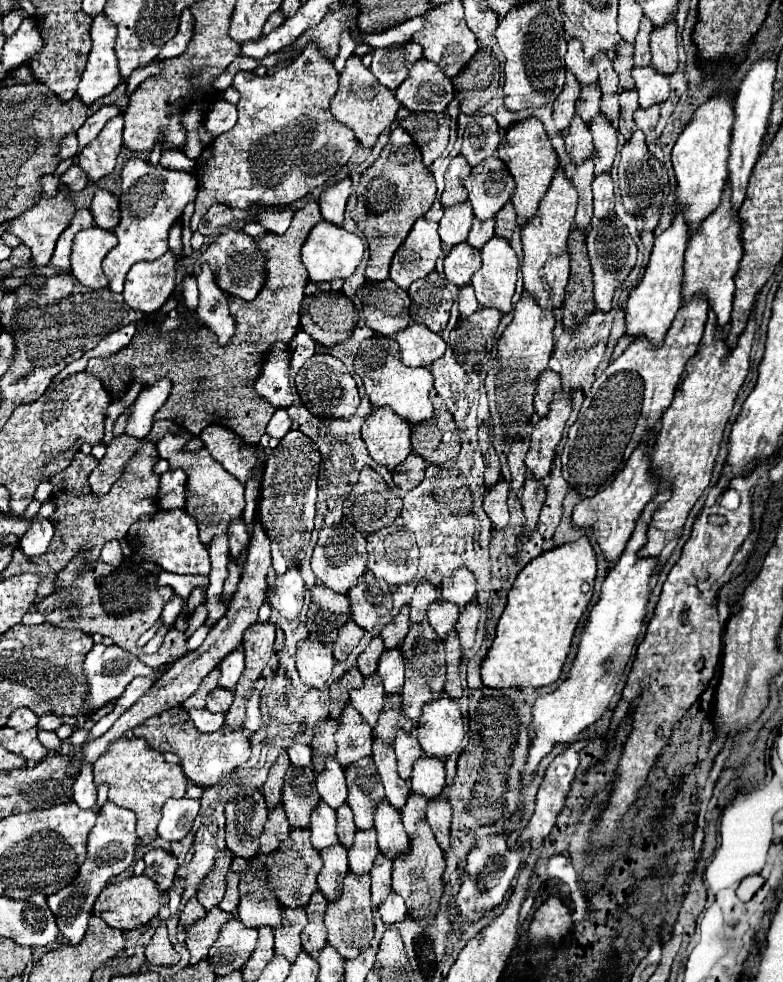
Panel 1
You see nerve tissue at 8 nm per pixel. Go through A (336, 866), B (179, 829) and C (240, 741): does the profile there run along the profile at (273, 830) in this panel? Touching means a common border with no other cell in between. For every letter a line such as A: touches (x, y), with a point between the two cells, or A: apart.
A: apart
B: apart
C: apart

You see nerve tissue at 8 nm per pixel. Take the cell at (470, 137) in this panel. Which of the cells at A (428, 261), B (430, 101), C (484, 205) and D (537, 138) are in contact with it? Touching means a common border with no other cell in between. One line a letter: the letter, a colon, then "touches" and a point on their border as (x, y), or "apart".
A: apart
B: apart
C: touches (483, 160)
D: touches (499, 144)

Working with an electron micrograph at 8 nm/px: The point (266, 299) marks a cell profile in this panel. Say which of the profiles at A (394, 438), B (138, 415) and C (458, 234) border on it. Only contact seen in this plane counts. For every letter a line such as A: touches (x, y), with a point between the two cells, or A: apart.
A: apart
B: touches (167, 396)
C: apart

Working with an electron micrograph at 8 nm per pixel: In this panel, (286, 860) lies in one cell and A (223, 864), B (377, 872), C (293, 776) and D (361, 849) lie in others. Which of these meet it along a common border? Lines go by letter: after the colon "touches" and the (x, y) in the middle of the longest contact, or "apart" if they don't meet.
A: apart
B: apart
C: touches (300, 827)
D: apart

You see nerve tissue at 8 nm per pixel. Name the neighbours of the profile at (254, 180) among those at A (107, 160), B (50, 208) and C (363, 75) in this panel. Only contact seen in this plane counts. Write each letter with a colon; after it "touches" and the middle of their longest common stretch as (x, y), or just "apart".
A: apart
B: apart
C: touches (337, 119)

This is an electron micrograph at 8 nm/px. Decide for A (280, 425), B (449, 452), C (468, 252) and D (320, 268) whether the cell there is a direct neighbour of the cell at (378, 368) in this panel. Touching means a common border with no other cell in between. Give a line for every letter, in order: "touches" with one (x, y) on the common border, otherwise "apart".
A: apart
B: touches (420, 422)
C: apart
D: apart

